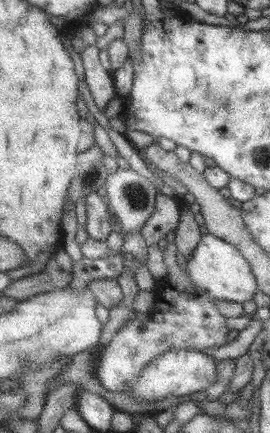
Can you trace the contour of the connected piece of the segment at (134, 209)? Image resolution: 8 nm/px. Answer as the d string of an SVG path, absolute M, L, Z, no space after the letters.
M118 168L109 175L106 188L108 205L118 219L121 235L141 233L157 207L158 191L153 183L133 169Z

